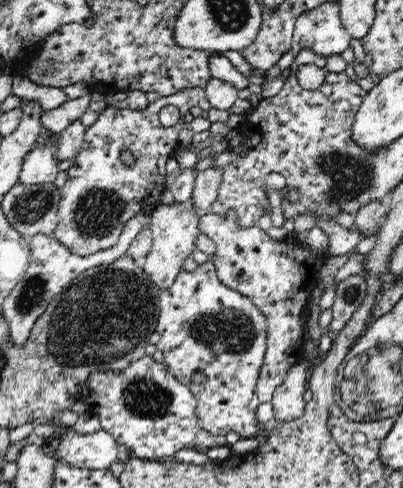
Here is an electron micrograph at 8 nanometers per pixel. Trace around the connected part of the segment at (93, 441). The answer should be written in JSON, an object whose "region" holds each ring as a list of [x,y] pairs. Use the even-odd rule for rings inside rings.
{"region":[[[105,429],[84,436],[78,436],[71,430],[63,437],[54,459],[64,459],[69,465],[77,465],[86,469],[107,469],[118,461],[118,448],[117,440],[113,438],[113,435],[105,432]]]}

